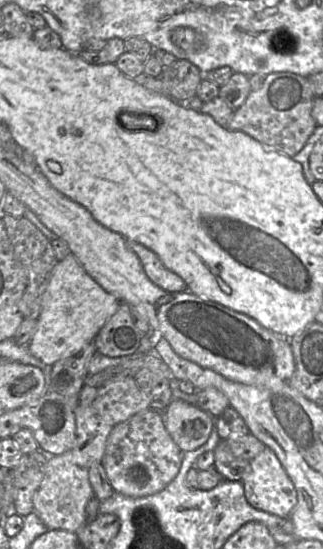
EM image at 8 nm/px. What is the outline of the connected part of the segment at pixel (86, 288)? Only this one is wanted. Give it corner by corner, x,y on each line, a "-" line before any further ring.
70,253
53,267
42,298
36,330
28,343
30,353
46,365
75,356
96,337
121,301
99,285

